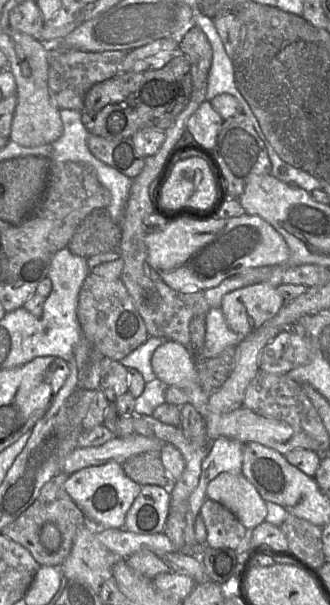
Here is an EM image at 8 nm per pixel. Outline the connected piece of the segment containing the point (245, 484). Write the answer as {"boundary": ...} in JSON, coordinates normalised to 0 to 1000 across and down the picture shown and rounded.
{"boundary":[[[667,782],[630,800],[627,821],[700,843],[748,874],[806,860],[806,828],[736,783]]]}

